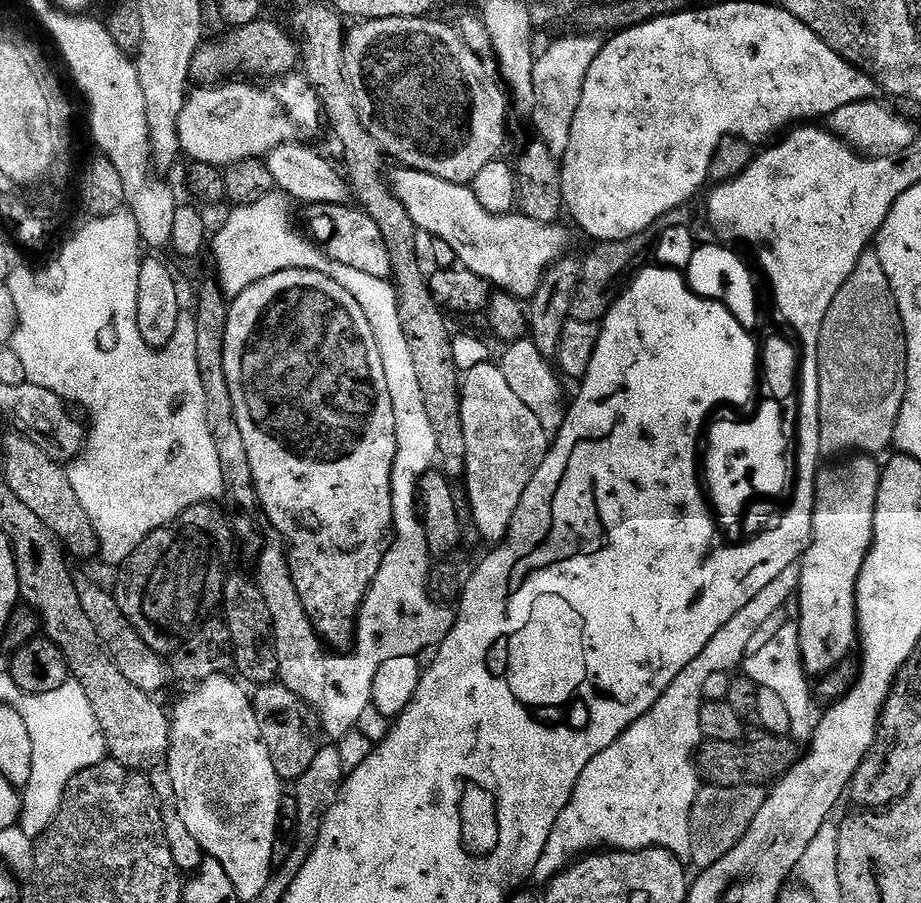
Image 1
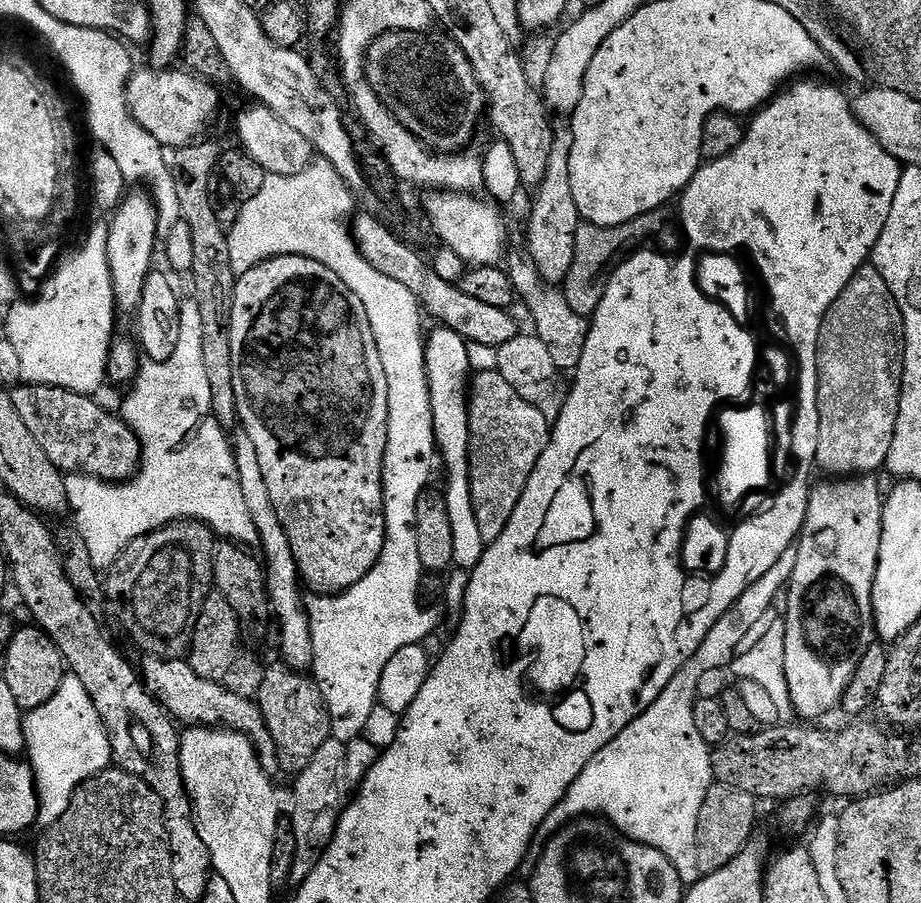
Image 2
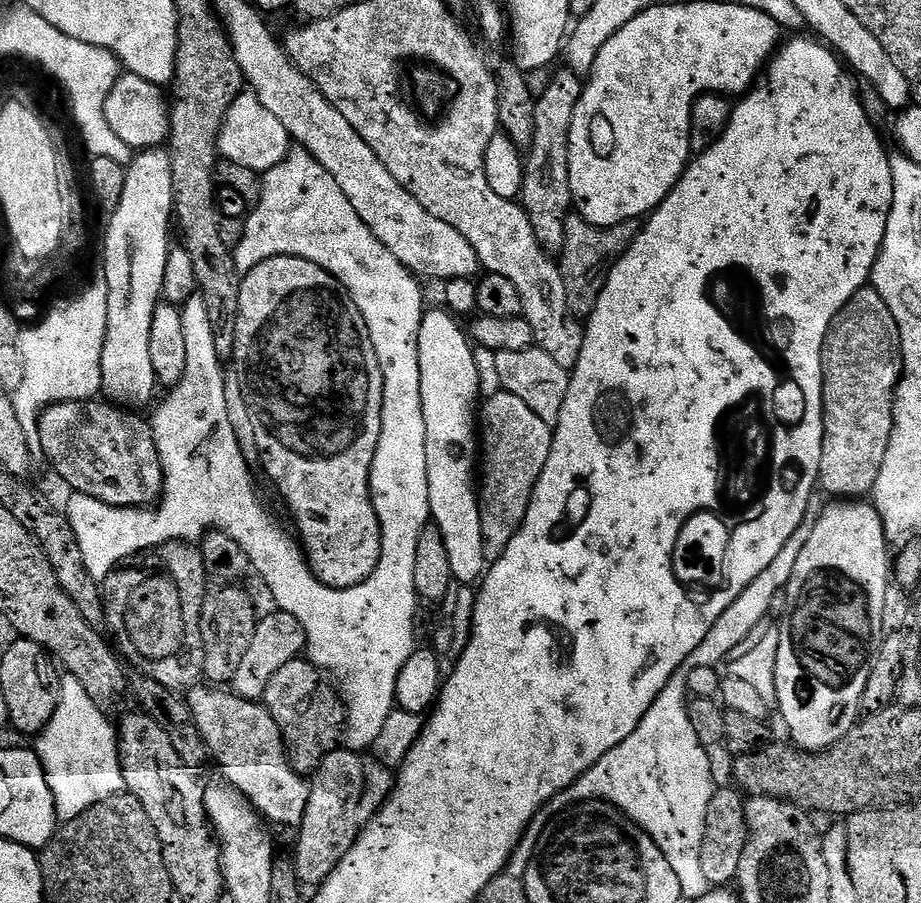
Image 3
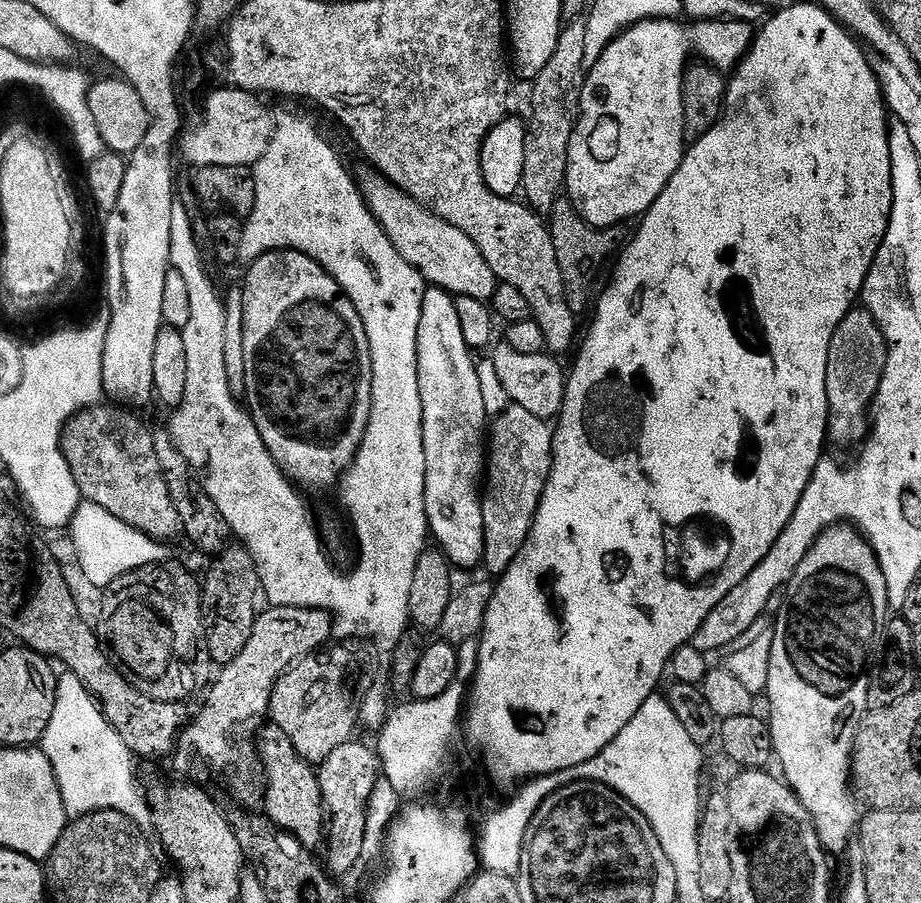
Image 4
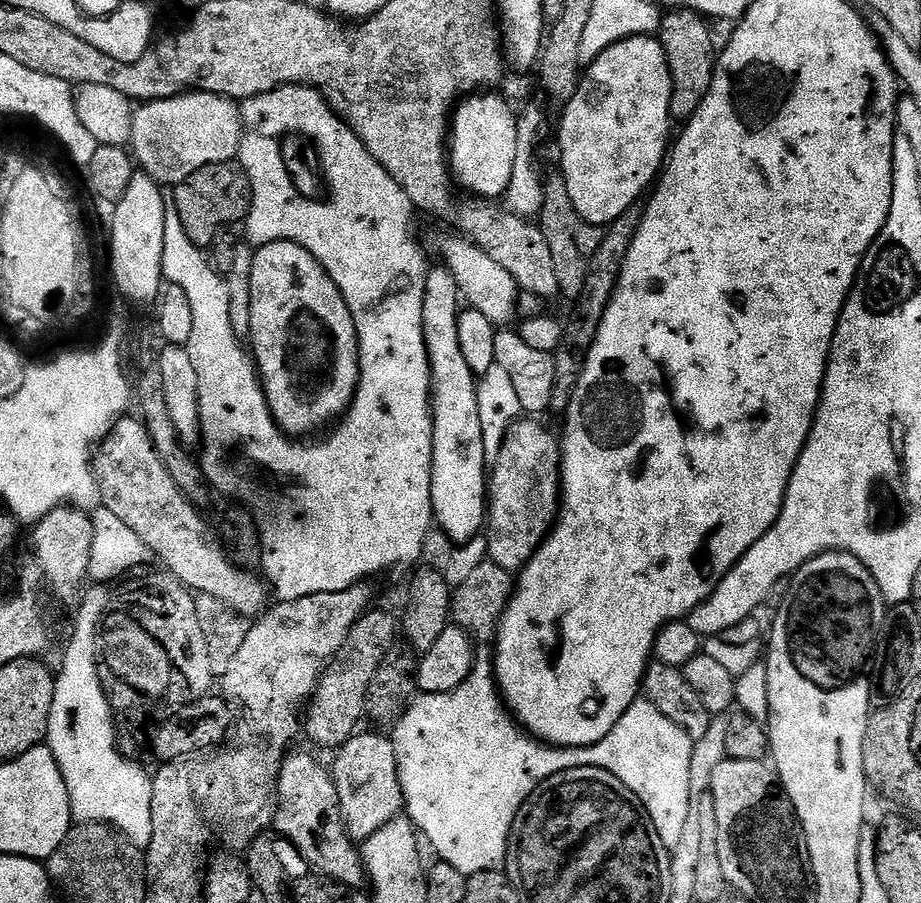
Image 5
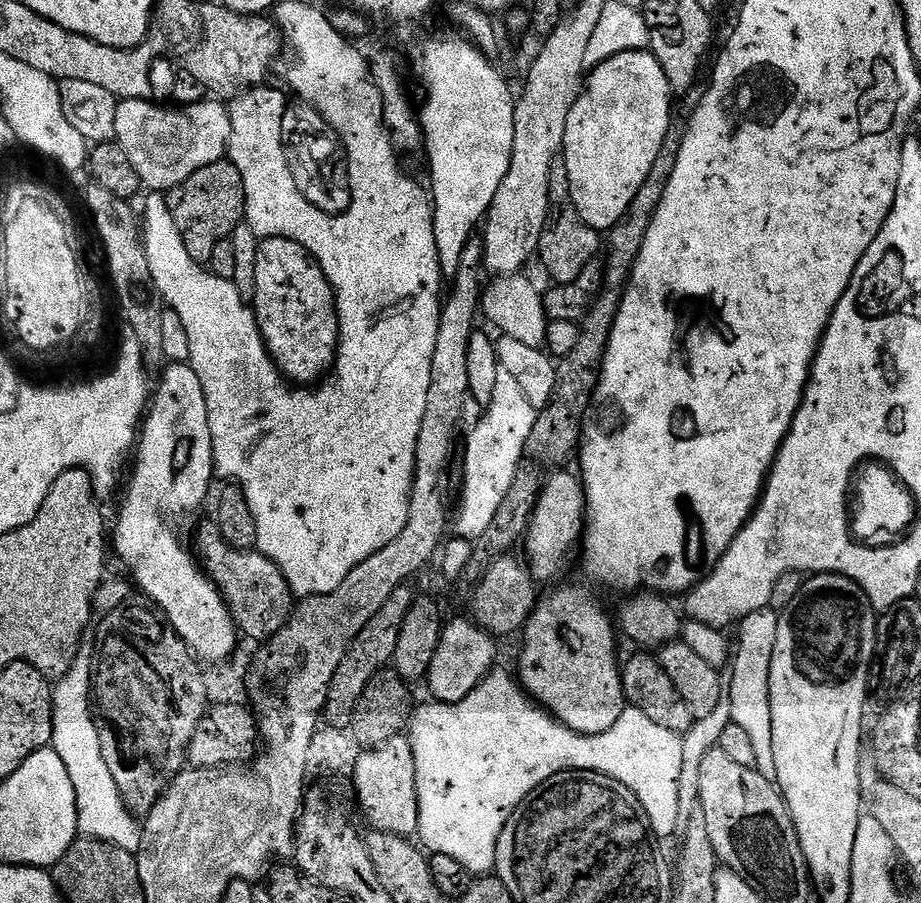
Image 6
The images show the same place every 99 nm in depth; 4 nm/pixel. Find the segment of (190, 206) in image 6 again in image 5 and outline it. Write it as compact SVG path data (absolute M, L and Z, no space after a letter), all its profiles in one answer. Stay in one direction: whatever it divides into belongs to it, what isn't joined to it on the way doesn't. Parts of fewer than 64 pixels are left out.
M235 163L207 164L202 170L190 174L184 183L175 185L176 208L174 214L186 230L186 238L194 242L201 250L211 249L212 244L224 232L229 231L239 222L247 221L252 208L252 187L250 178L243 168Z

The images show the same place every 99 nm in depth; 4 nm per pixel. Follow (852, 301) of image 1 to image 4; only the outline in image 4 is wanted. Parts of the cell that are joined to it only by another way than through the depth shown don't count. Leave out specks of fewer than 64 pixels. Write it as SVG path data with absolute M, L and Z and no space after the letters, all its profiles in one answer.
M853 307L842 318L830 338L826 366L828 399L828 437L831 443L850 446L861 443L870 428L870 409L878 394L888 361L888 344L879 324L863 307Z

